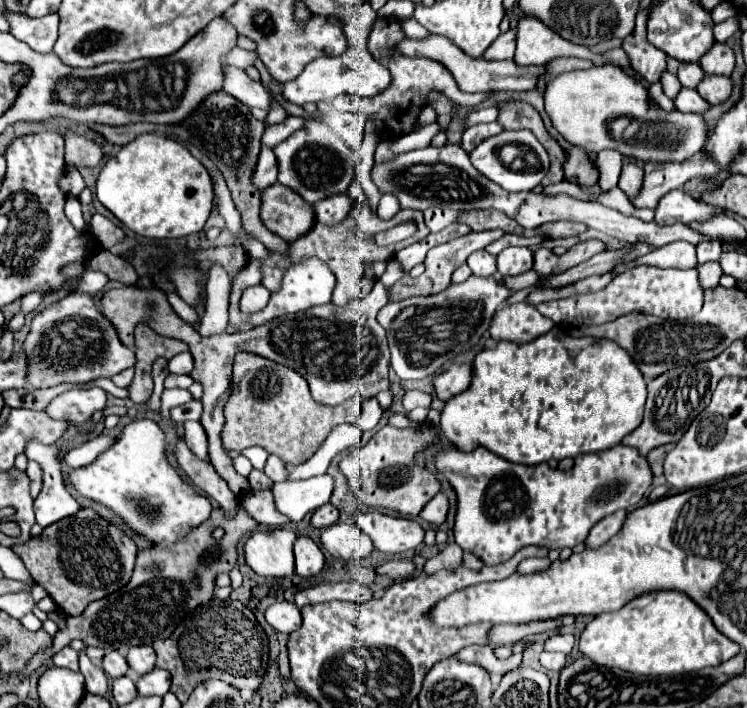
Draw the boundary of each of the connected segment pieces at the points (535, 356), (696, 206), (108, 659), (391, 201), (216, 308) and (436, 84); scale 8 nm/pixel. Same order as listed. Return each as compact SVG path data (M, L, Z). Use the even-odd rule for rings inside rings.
M553 328L529 344L499 342L495 348L479 352L473 362L471 386L445 402L441 430L463 452L481 444L509 462L541 464L551 458L563 460L583 452L613 448L641 424L645 398L645 378L619 344L591 336L573 338Z
M675 190L675 192L669 192L667 196L663 196L663 200L659 200L659 204L655 208L655 224L659 224L659 226L673 224L673 222L691 224L693 220L707 222L719 214L723 214L723 208L703 204L703 202L695 200L693 196L685 194L683 190Z
M111 650L103 656L103 670L107 676L111 678L119 678L119 676L125 676L129 674L129 666L127 666L127 660L117 652L117 650Z
M383 196L377 208L377 214L381 220L389 220L395 216L395 212L399 212L399 204L395 200L395 196Z
M217 266L211 268L209 278L207 278L207 310L197 328L197 332L201 336L225 332L227 322L229 322L229 316L227 316L229 284L231 284L231 280L229 280L227 272L223 272Z
M377 18L371 32L369 32L369 40L367 40L367 50L371 52L371 56L383 64L389 74L391 74L391 84L379 92L377 96L371 98L359 98L353 94L343 94L333 98L329 104L335 110L343 110L343 112L357 112L363 116L377 116L377 120L381 124L375 124L375 132L381 136L381 132L387 128L391 130L395 136L399 134L409 134L415 126L417 114L419 110L425 106L425 94L431 88L445 88L445 96L453 98L453 100L461 100L461 92L455 84L455 78L451 76L451 72L437 60L429 60L423 56L405 56L397 50L397 46L401 44L401 40L405 40L405 32L401 26L403 20L399 18Z

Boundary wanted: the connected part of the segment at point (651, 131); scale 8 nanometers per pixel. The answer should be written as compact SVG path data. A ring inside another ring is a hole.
M605 64L605 66L593 66L589 70L573 70L573 72L563 72L555 76L545 90L545 112L551 118L553 128L569 142L569 144L579 144L587 148L591 154L599 154L605 148L615 148L623 156L635 156L639 160L685 160L687 156L695 154L701 150L705 144L705 122L701 116L691 116L691 114L681 114L673 112L667 114L661 108L651 108L649 96L645 88L629 78L625 72L621 72L617 66ZM619 120L627 120L627 128L619 134L615 132L615 124Z

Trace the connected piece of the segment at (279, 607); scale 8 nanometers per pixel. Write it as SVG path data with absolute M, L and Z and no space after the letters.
M277 602L269 606L265 618L277 632L291 634L301 626L301 612L293 602Z

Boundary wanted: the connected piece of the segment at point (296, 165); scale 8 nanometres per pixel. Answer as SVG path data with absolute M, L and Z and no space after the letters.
M307 118L307 126L273 148L279 168L279 184L297 192L305 202L317 204L335 194L347 194L349 184L355 180L355 168L347 166L349 148L345 142L323 122Z

